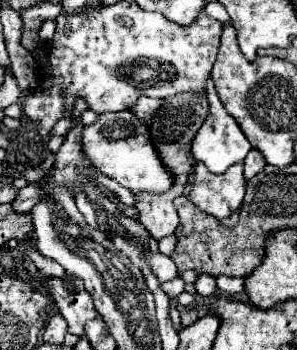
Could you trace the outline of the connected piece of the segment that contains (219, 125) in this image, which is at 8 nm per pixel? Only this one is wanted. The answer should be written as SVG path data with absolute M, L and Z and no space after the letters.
M209 77L209 85L207 85L207 99L209 99L209 117L205 119L203 127L199 129L197 137L193 139L193 147L191 153L197 161L205 163L205 167L213 173L225 173L233 163L239 163L247 157L247 153L251 151L251 145L247 141L247 137L241 133L237 121L233 121L233 117L229 117L229 113L225 113L225 107L221 105L217 91L213 87L213 79Z

